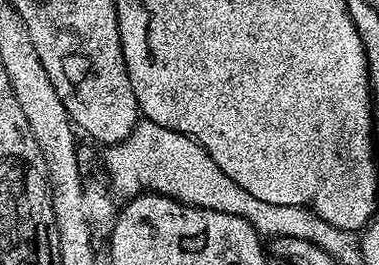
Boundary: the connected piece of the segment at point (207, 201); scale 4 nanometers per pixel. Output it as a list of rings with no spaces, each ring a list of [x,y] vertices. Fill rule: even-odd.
[[[140,119],[135,122],[131,133],[116,145],[108,145],[102,150],[103,169],[107,172],[107,181],[111,189],[122,199],[137,197],[141,193],[161,193],[175,201],[194,203],[205,209],[221,211],[225,215],[237,215],[245,219],[255,228],[256,233],[267,239],[292,237],[293,239],[309,239],[315,243],[315,233],[309,229],[301,229],[301,221],[297,221],[297,213],[287,211],[287,205],[265,203],[265,199],[257,199],[245,191],[245,187],[237,187],[217,163],[203,150],[203,146],[183,133],[169,131],[169,127],[161,127],[157,123]]]

